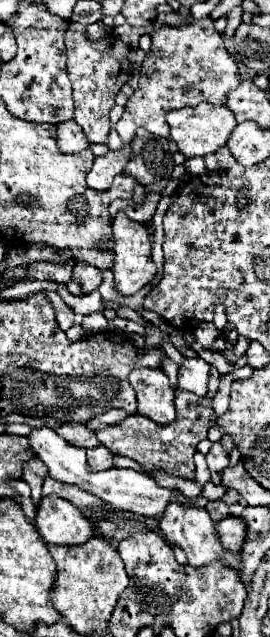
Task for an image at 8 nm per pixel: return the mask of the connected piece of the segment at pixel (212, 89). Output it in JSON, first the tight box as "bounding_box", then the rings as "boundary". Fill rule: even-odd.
{"bounding_box":[114,18,240,144],"boundary":[[[212,18],[192,20],[184,26],[164,24],[152,34],[152,50],[146,54],[140,70],[138,90],[128,98],[122,118],[114,124],[114,130],[128,144],[138,126],[144,126],[150,134],[168,136],[166,114],[184,106],[196,106],[200,102],[226,104],[226,92],[240,84],[240,72],[230,58],[222,36],[214,30]]]}

